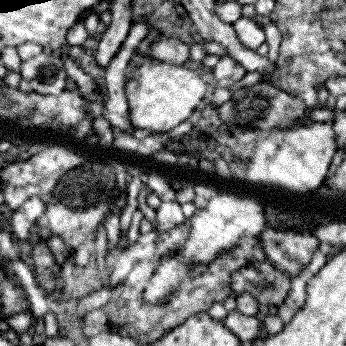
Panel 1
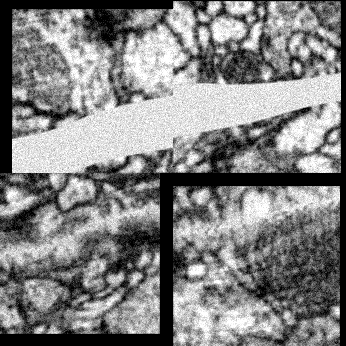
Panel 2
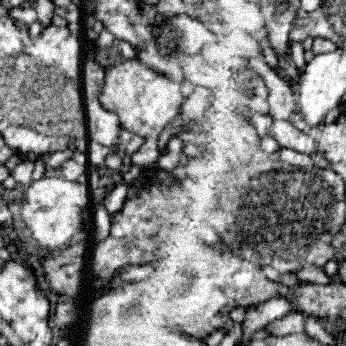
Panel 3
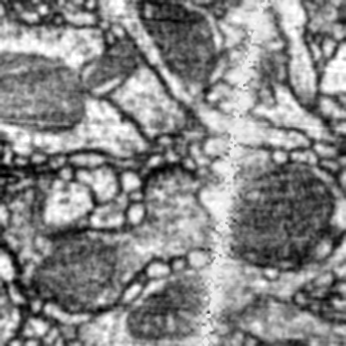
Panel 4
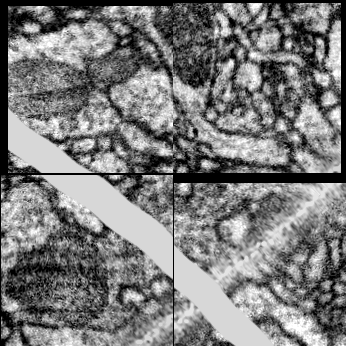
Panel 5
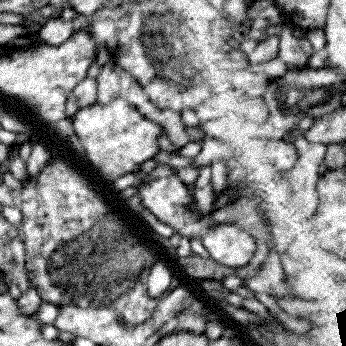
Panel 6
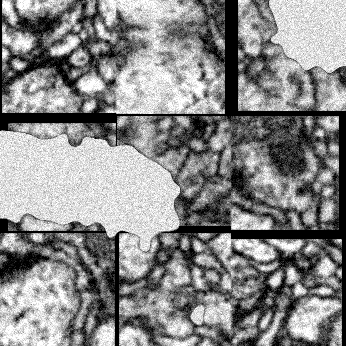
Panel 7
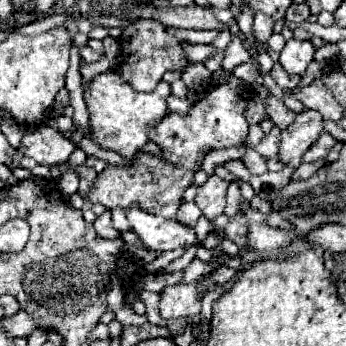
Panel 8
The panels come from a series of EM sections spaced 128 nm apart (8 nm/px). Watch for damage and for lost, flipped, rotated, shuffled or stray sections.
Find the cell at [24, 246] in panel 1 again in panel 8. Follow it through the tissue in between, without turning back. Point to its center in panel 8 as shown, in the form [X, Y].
[159, 234]

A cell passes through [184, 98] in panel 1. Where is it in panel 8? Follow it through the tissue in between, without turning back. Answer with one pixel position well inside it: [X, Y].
[121, 119]

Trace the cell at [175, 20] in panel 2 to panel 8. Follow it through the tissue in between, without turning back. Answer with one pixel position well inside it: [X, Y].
[316, 97]

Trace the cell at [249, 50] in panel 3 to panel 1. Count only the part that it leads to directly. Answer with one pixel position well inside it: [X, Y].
[228, 74]

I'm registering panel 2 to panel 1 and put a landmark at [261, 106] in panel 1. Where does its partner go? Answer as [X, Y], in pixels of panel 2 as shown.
[256, 67]

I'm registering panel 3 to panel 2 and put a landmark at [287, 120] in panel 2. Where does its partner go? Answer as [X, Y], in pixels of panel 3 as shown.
[282, 98]

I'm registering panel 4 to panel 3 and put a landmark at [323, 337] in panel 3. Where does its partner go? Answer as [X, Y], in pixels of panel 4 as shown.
[329, 340]

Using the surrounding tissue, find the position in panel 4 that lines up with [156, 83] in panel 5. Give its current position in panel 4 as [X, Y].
[144, 89]

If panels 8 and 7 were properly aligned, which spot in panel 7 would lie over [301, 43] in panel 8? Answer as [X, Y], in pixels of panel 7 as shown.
[187, 149]

